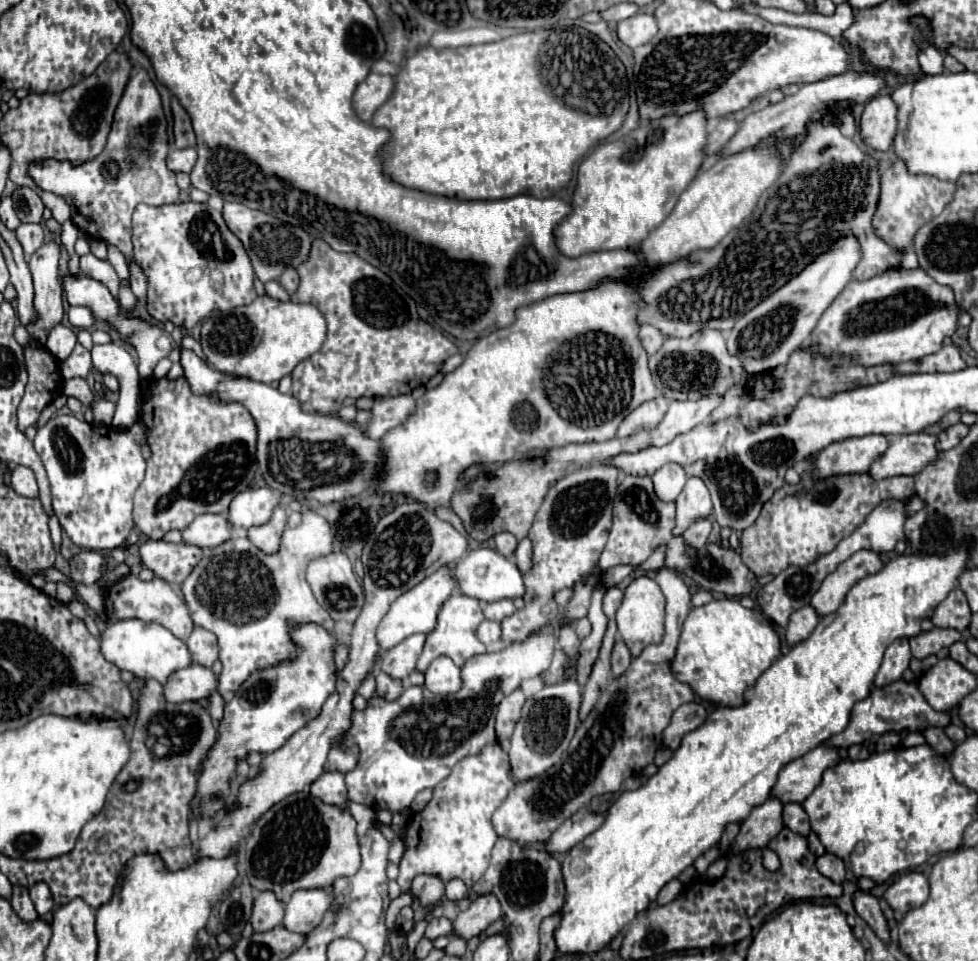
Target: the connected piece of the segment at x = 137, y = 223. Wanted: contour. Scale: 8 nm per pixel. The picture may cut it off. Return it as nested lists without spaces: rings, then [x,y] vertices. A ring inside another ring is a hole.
[[[181,202],[159,208],[137,206],[133,214],[133,242],[135,260],[139,262],[139,266],[143,266],[143,272],[149,276],[147,310],[159,322],[167,318],[175,326],[191,330],[213,310],[231,310],[235,306],[245,306],[247,302],[253,302],[257,298],[253,288],[255,272],[241,240],[227,228],[227,224],[223,224],[221,212],[213,210],[209,204]]]

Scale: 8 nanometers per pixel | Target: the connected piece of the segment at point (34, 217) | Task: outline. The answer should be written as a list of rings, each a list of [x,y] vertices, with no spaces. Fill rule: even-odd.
[[[23,186],[23,188],[17,188],[11,198],[13,198],[13,206],[21,222],[41,222],[41,214],[45,206],[41,198],[37,196],[37,192]]]

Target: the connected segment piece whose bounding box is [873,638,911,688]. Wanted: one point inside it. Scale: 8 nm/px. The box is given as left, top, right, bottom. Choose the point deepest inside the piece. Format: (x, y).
(897, 657)

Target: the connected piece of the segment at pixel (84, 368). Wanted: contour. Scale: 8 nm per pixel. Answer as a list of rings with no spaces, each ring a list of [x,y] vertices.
[[[79,342],[73,348],[71,356],[69,356],[61,365],[61,376],[65,380],[82,377],[86,378],[91,370],[91,354],[87,352]]]

